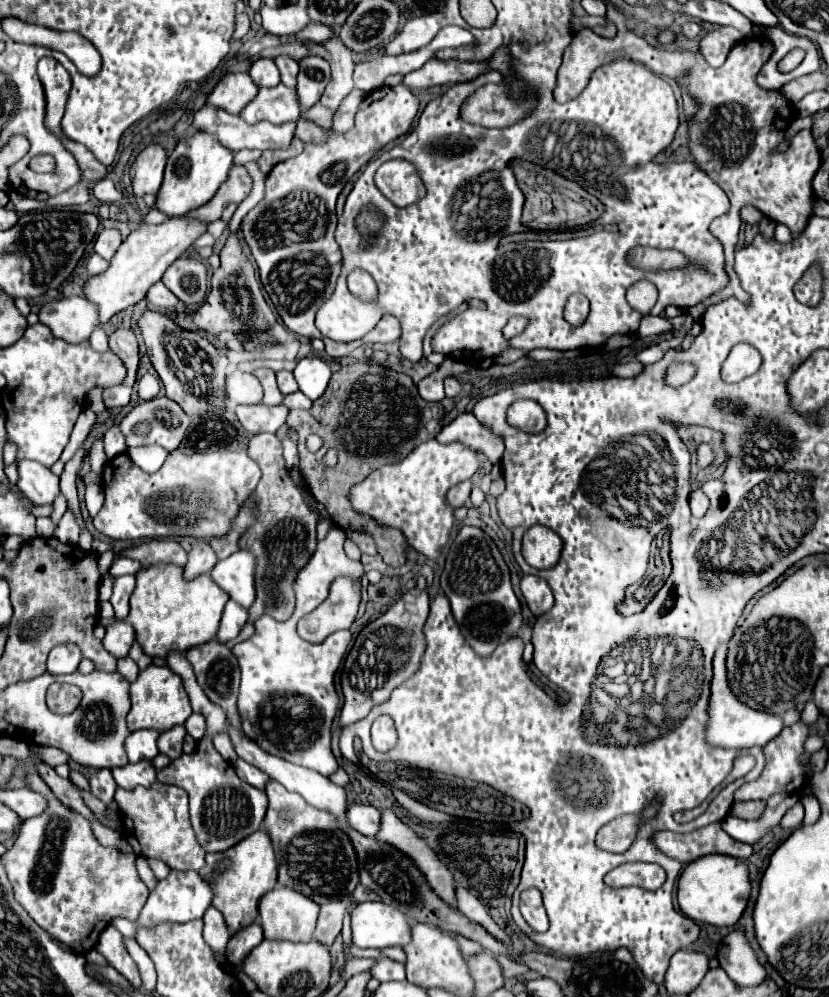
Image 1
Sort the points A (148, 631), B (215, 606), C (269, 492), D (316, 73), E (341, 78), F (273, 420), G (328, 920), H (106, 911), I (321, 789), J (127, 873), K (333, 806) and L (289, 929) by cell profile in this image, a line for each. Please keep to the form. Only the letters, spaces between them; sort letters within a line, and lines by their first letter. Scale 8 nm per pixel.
A B
C
D
E
F
G
H J
I K
L

